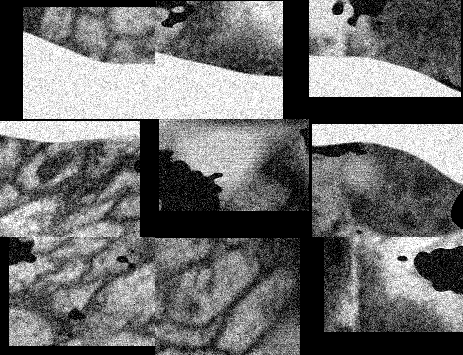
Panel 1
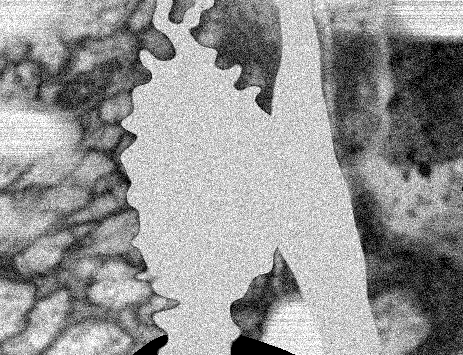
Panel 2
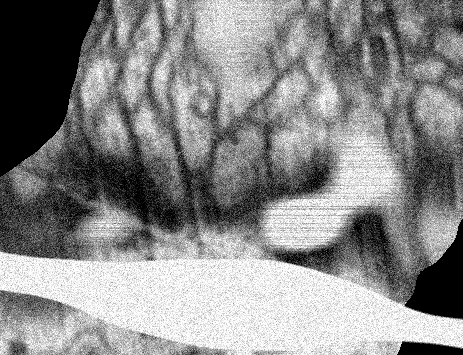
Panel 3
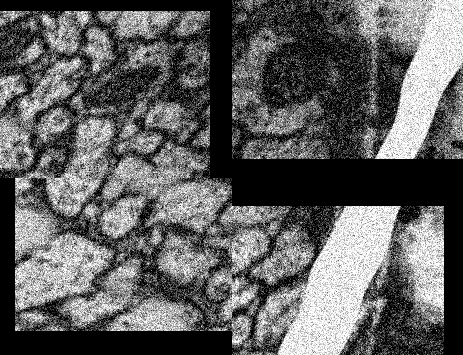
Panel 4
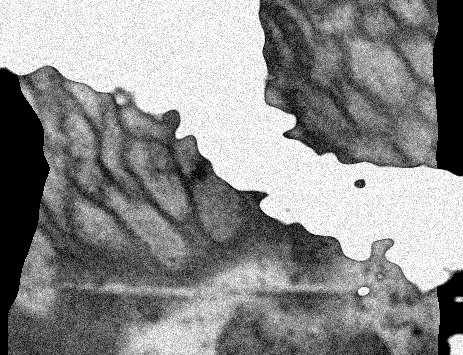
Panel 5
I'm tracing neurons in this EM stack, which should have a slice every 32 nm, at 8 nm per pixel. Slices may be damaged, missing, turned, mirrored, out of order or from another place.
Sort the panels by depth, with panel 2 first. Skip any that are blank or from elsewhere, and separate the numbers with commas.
2, 4, 5, 3, 1

